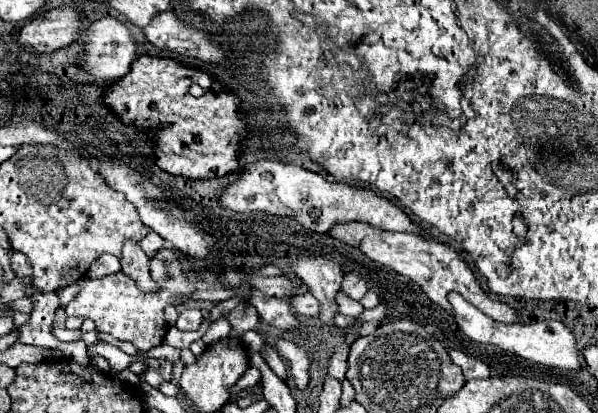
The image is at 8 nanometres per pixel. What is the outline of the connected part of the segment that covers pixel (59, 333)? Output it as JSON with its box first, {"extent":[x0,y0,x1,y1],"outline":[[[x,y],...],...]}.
{"extent":[52,328,81,342],"outline":[[[52,328],[52,333],[64,342],[81,340],[81,330],[69,330],[66,328]]]}

